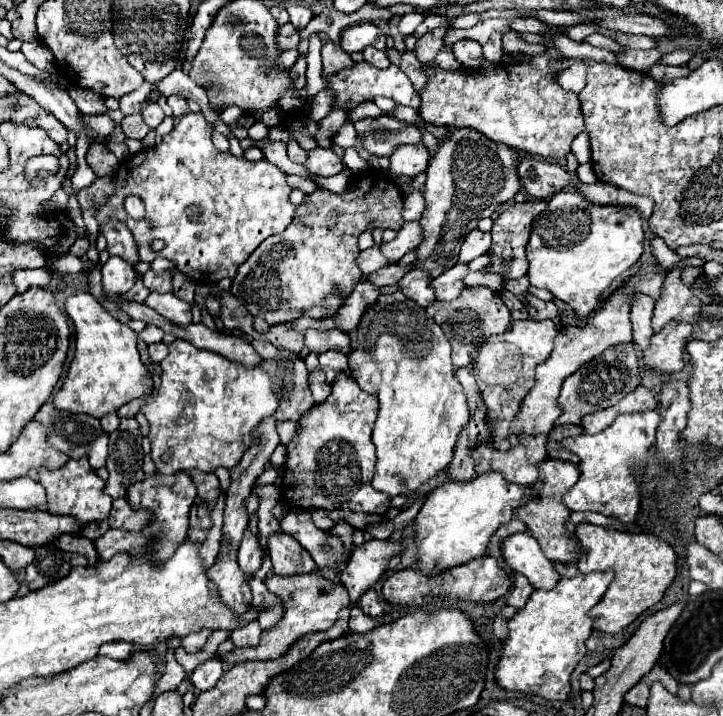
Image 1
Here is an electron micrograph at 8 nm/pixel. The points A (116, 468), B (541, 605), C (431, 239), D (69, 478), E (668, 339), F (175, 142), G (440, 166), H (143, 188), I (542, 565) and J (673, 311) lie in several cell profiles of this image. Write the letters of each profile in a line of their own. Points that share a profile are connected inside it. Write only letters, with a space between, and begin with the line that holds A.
A
B
C G
D
E
F H
I
J

